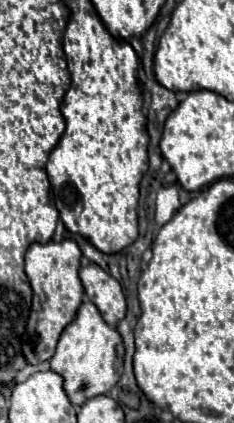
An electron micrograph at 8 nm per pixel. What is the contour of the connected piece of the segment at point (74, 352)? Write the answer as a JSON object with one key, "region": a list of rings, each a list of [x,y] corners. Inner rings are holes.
{"region":[[[90,301],[82,303],[76,319],[64,329],[56,353],[50,359],[52,371],[62,375],[64,391],[74,405],[82,405],[84,401],[96,395],[106,395],[116,385],[116,381],[120,379],[116,367],[116,355],[118,355],[116,349],[120,343],[122,343],[120,333],[104,323],[96,305]]]}

